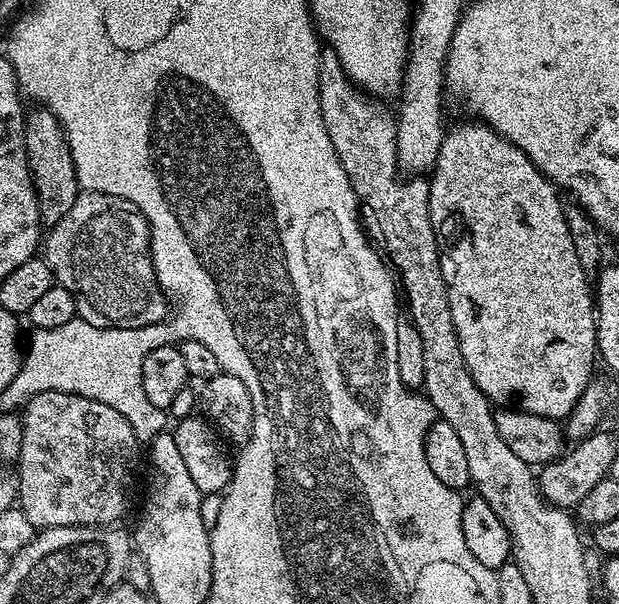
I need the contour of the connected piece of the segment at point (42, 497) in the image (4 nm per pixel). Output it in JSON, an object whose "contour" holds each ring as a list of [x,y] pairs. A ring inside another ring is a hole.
{"contour":[[[41,392],[34,394],[22,407],[23,435],[17,469],[17,502],[27,521],[35,528],[49,526],[109,526],[127,514],[131,502],[131,485],[135,482],[135,457],[141,443],[133,432],[129,420],[101,404],[69,392]]]}

